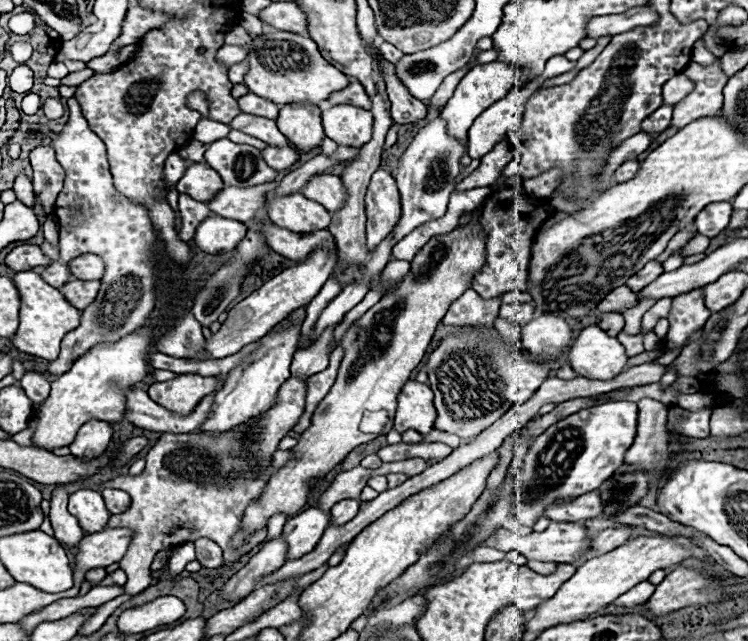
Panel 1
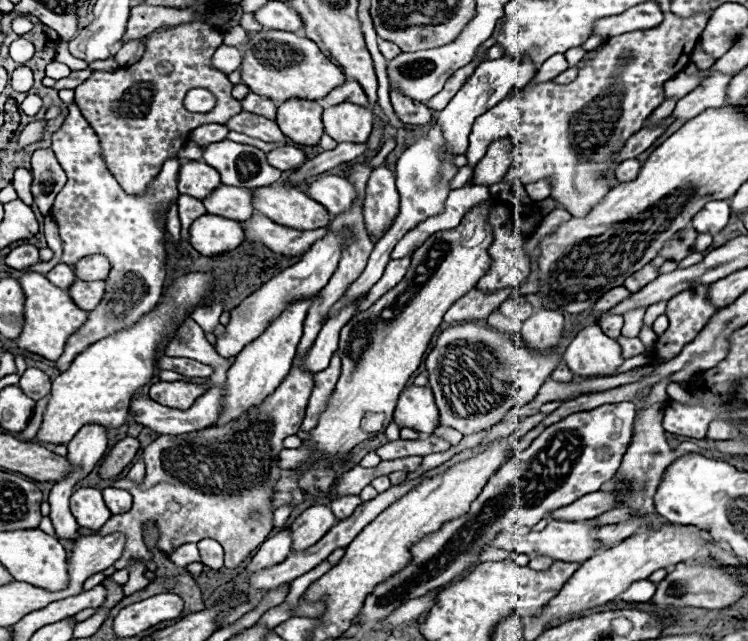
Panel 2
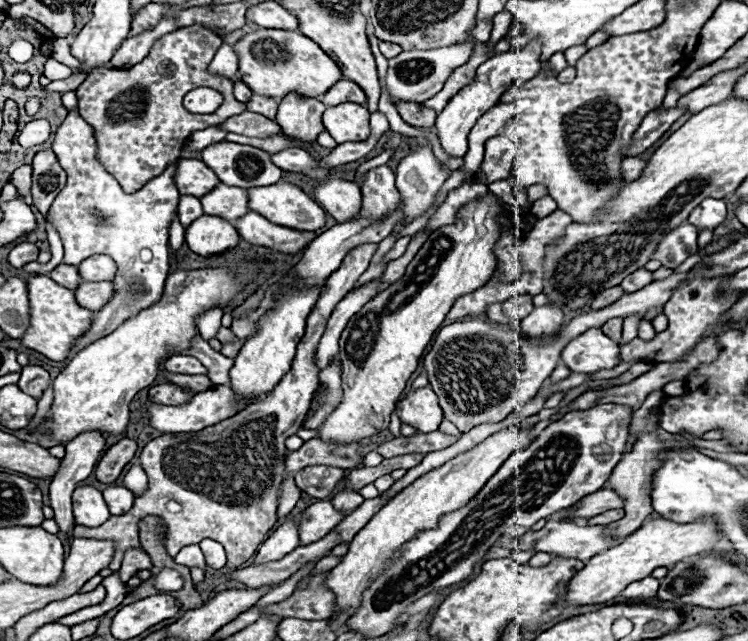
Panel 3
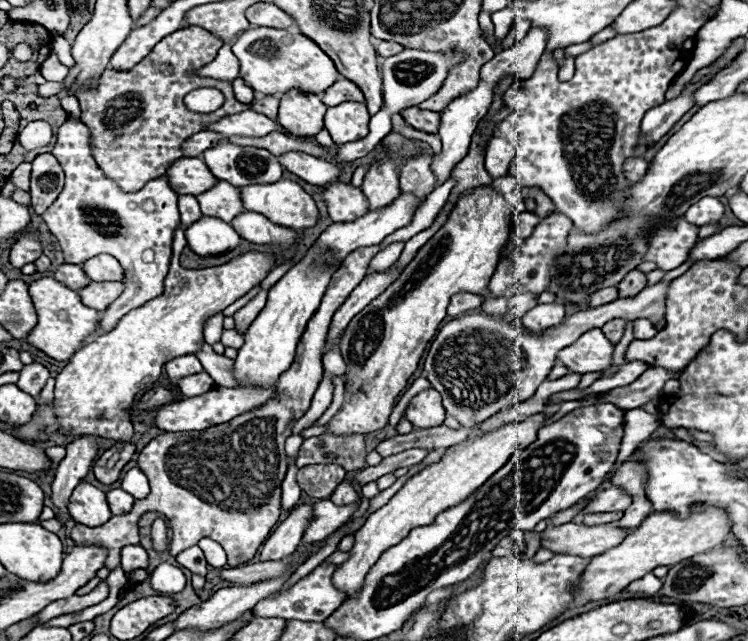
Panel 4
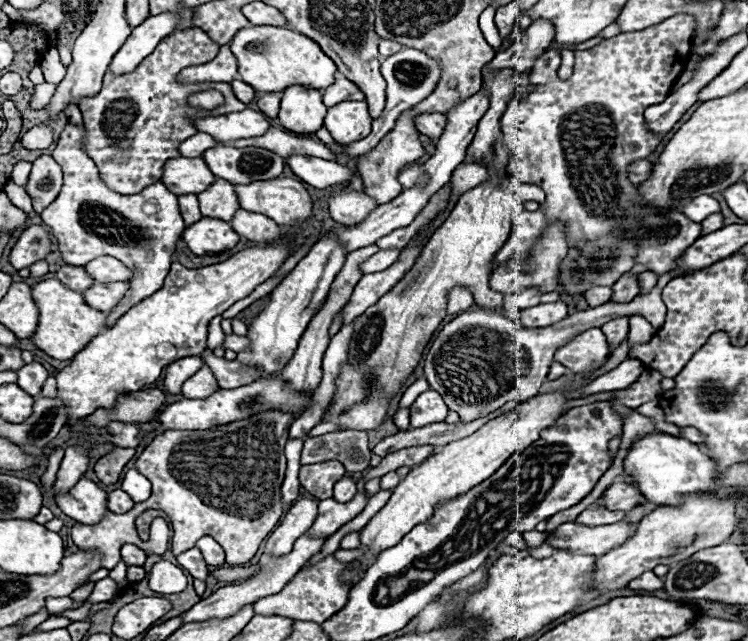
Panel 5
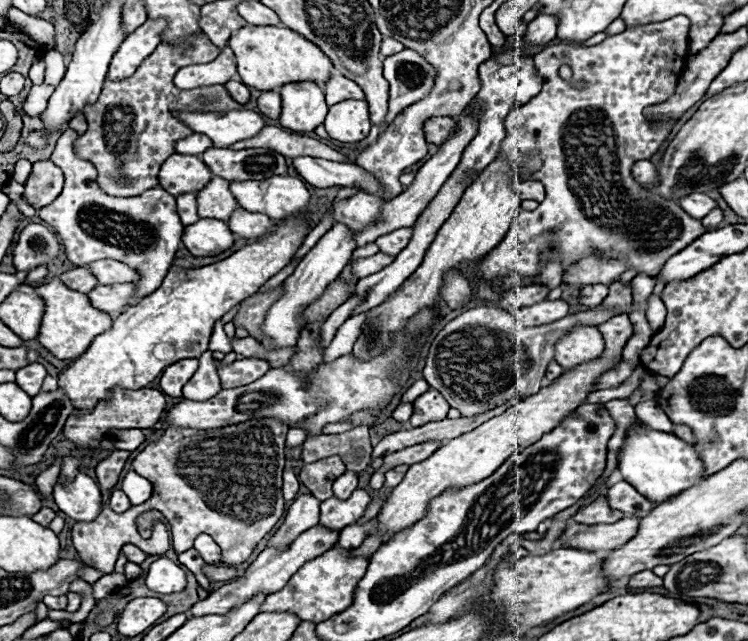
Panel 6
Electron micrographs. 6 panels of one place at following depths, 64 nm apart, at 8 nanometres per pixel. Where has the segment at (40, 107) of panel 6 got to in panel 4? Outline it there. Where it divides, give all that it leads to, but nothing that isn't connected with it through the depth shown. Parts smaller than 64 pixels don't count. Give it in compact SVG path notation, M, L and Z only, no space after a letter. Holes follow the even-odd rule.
M46 82L46 84L40 84L40 86L38 86L38 94L40 94L40 98L54 96L54 94L58 94L58 92L62 92L62 90L64 90L64 84L62 84L62 82L56 82L56 84Z

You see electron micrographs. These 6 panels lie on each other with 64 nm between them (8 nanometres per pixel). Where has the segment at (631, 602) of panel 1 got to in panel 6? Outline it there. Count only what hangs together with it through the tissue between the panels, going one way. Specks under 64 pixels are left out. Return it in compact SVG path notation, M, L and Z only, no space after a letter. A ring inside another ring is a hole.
M652 570L638 572L636 576L630 578L630 588L656 588L656 586L662 586L662 578L658 578Z

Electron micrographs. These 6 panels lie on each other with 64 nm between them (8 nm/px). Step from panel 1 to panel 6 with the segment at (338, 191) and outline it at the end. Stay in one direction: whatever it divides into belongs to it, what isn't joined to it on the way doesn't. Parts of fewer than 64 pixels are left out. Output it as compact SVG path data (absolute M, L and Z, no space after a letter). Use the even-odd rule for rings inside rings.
M358 192L346 200L334 202L332 214L336 222L346 224L350 230L364 230L376 220L376 216L380 216L382 204L384 204L382 198L374 194Z

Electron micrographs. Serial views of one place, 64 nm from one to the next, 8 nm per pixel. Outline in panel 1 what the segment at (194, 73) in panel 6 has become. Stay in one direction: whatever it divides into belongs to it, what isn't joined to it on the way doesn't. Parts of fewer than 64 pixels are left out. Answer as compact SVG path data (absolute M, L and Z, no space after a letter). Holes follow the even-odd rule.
M224 44L218 54L216 54L216 60L226 64L226 66L232 66L236 62L242 62L246 60L248 56L248 46L232 46L232 44Z

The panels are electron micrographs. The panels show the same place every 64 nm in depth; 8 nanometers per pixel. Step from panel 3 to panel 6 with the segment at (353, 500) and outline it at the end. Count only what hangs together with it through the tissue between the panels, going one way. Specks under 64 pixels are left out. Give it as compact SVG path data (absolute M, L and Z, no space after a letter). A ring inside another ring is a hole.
M346 470L346 472L334 482L334 496L336 496L338 500L344 500L344 498L348 498L348 496L356 490L356 486L358 486L358 476L356 476L356 472Z

